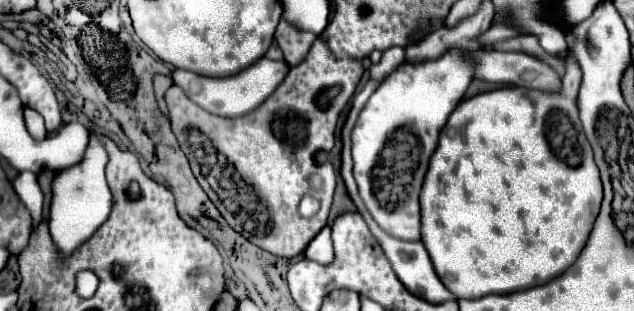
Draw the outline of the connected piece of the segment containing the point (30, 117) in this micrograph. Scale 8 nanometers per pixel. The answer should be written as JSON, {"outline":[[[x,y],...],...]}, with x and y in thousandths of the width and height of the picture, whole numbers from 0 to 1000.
{"outline":[[[39,350],[39,402],[52,441],[71,441],[74,434],[71,402],[68,402],[68,376],[52,350]]]}

